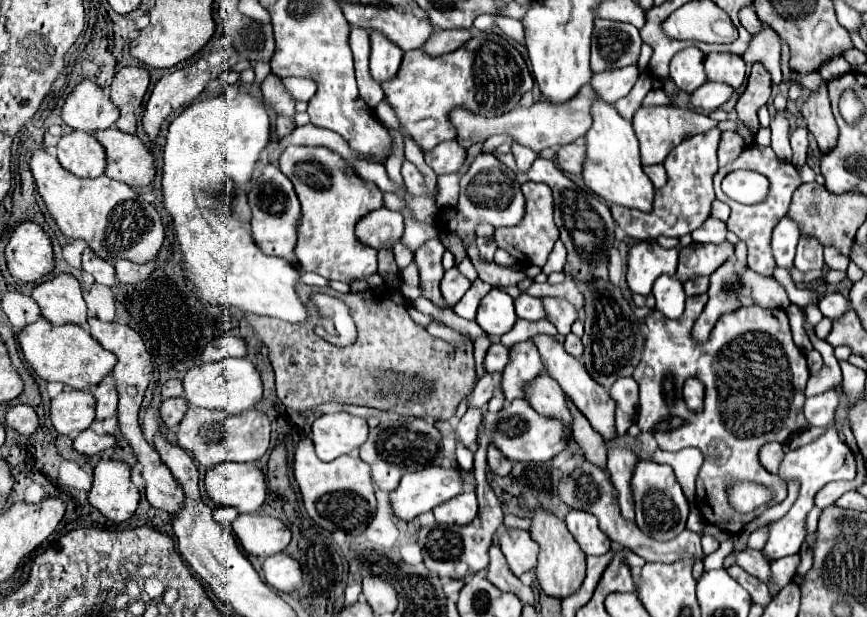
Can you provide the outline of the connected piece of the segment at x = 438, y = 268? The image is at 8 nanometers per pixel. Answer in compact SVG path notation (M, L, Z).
M429 239L421 249L415 251L415 263L419 265L421 273L421 287L423 287L423 297L433 301L439 307L447 307L443 303L443 295L439 291L439 281L443 275L443 265L441 265L441 255L445 247L439 239Z

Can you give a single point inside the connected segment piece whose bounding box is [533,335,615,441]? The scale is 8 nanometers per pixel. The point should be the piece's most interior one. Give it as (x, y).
(592, 400)

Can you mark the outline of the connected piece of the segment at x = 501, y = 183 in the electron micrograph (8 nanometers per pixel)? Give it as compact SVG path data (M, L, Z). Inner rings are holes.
M481 153L471 163L469 171L460 178L460 193L457 205L451 208L444 208L440 217L446 223L446 229L459 233L461 239L475 235L475 225L481 221L491 223L493 227L503 225L515 225L519 219L523 219L525 211L525 197L521 193L521 185L517 181L517 175L503 165L495 155Z

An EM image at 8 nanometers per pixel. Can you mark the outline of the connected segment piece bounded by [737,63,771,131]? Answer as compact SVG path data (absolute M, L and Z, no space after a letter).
M755 63L747 81L747 89L737 101L739 121L747 125L751 131L759 129L757 109L767 103L769 95L771 95L771 73L761 63Z

